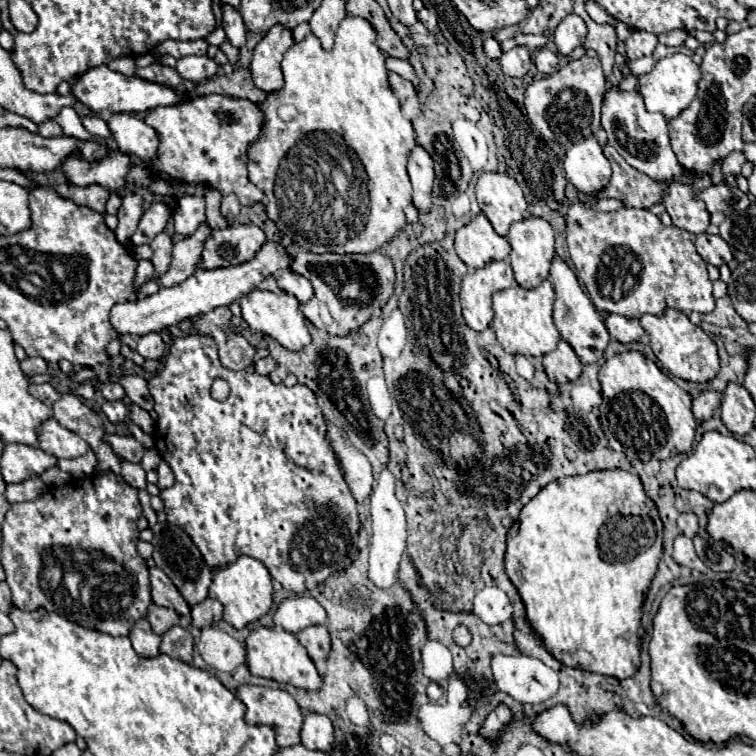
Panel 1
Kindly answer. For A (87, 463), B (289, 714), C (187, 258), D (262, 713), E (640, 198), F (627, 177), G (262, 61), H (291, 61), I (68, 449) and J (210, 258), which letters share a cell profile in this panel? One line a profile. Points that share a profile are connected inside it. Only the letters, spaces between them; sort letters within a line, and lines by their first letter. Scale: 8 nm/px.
A
B D
C
E F
G
H
I
J

